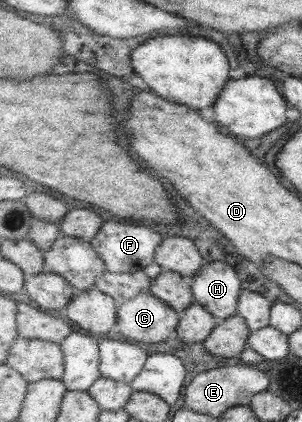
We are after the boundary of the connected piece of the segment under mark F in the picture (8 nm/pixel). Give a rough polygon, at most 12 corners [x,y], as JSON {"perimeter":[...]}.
{"perimeter":[[105,221],[91,242],[108,271],[155,262],[164,235],[151,225]]}

